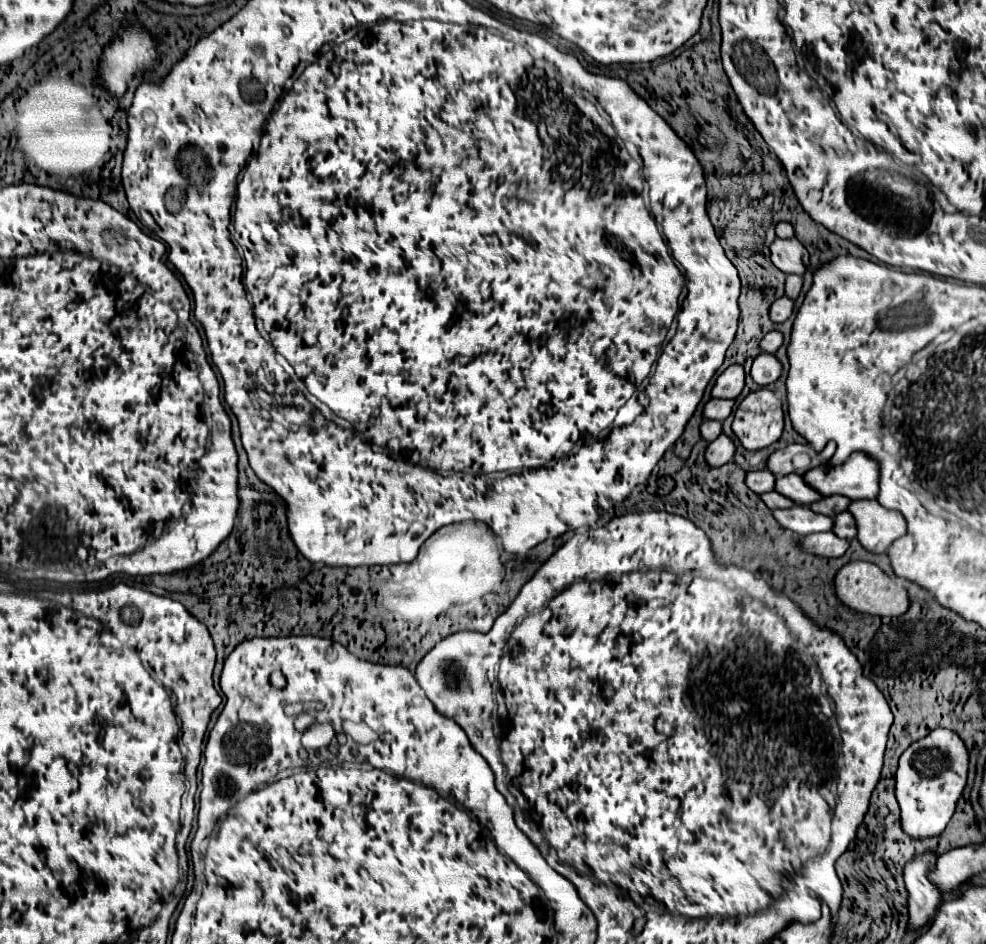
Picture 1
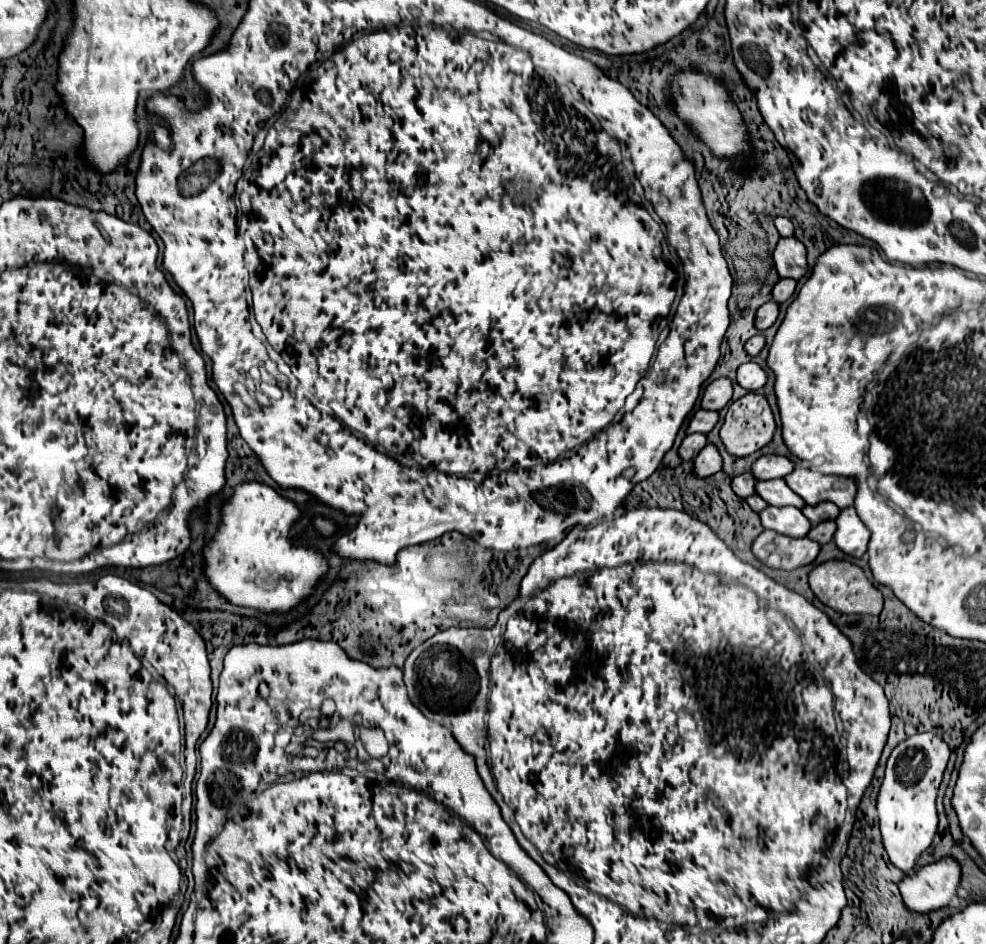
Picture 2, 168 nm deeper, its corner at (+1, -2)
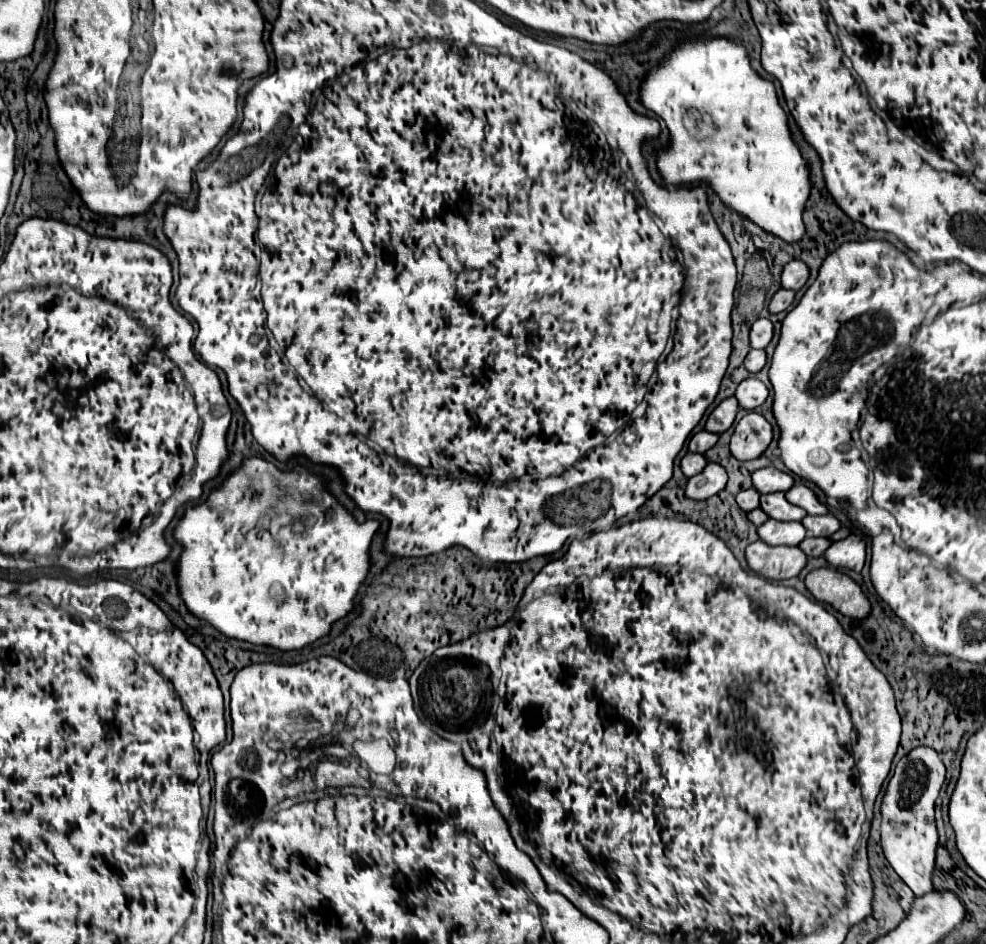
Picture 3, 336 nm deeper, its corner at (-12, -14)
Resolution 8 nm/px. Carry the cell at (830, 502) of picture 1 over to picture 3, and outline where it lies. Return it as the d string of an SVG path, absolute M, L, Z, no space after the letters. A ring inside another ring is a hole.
M805 516L801 524L807 530L807 536L825 536L829 538L841 528L841 522L835 516Z

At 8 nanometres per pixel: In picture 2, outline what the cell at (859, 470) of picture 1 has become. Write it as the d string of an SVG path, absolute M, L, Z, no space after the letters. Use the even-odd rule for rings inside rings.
M794 468L792 474L788 474L786 484L804 498L806 504L820 504L824 500L834 502L838 508L848 508L854 504L854 496L856 496L856 482L852 478L844 478L844 476L824 476L818 472L812 472L808 468Z

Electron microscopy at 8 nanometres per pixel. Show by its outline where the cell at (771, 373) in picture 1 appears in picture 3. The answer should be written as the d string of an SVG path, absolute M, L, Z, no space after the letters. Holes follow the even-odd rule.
M747 378L747 380L743 380L739 386L737 386L737 390L735 390L735 398L737 398L737 402L739 402L739 408L743 408L743 410L755 410L757 406L761 406L763 402L765 402L765 398L767 398L767 386L761 382L761 380L757 380L757 378Z

